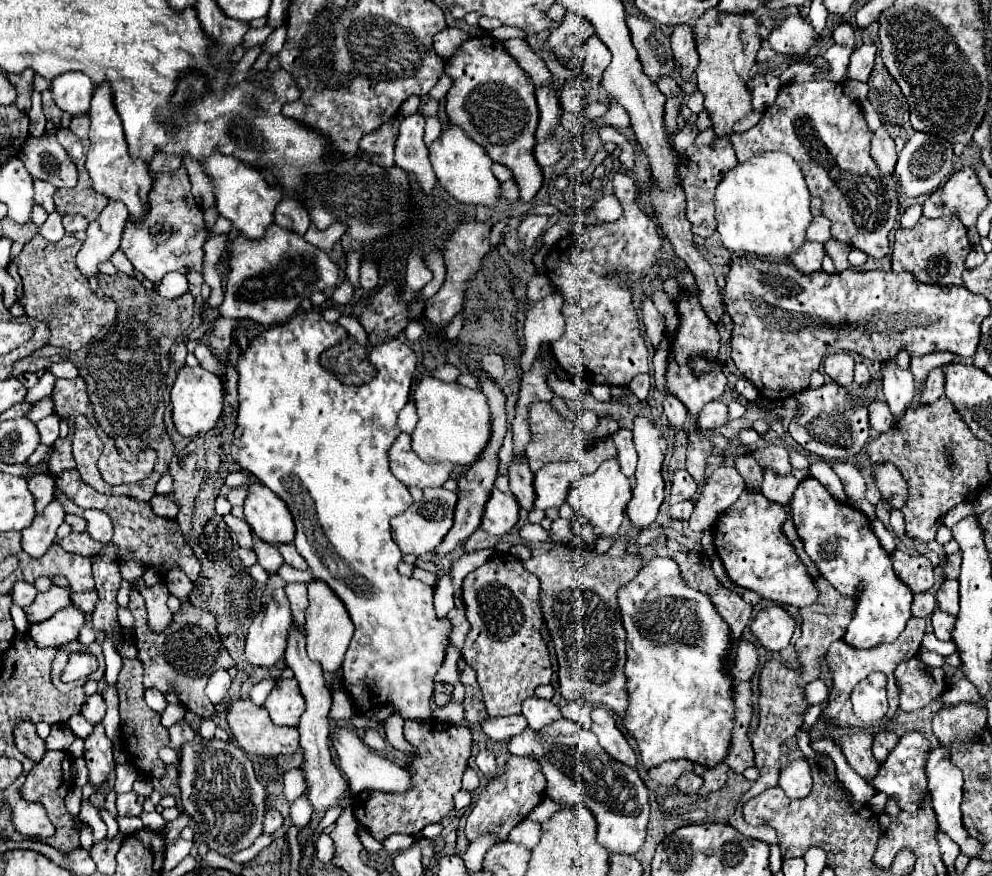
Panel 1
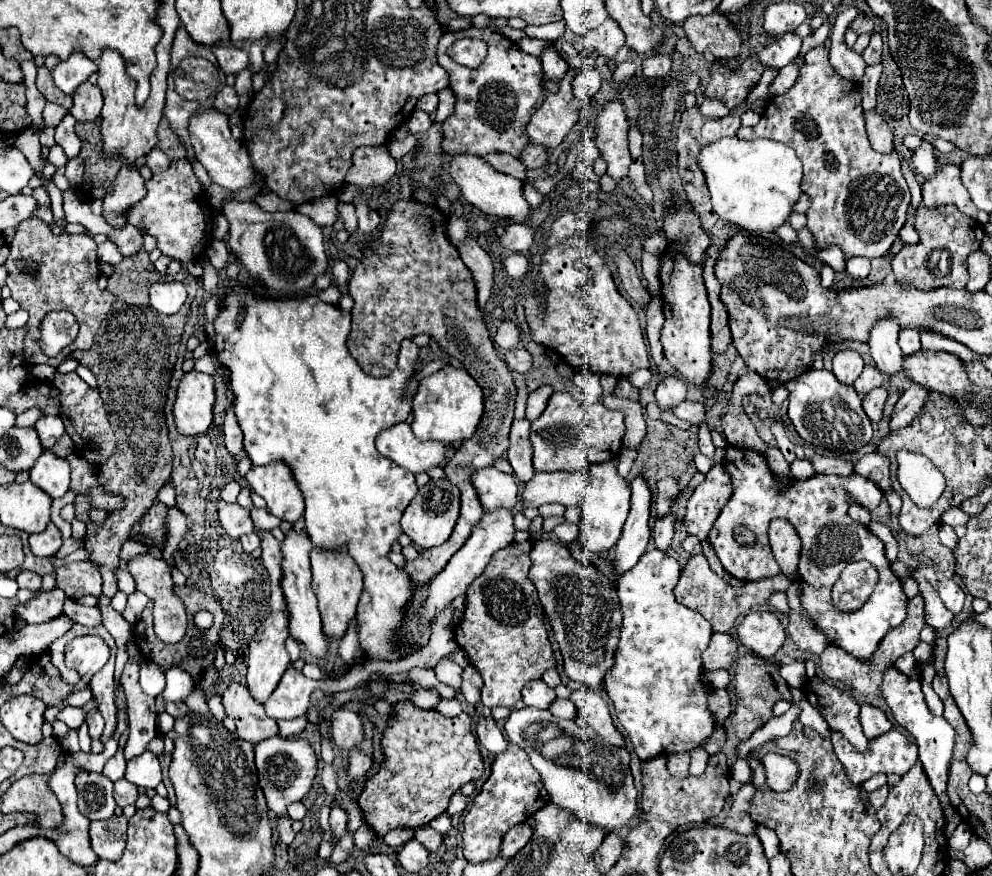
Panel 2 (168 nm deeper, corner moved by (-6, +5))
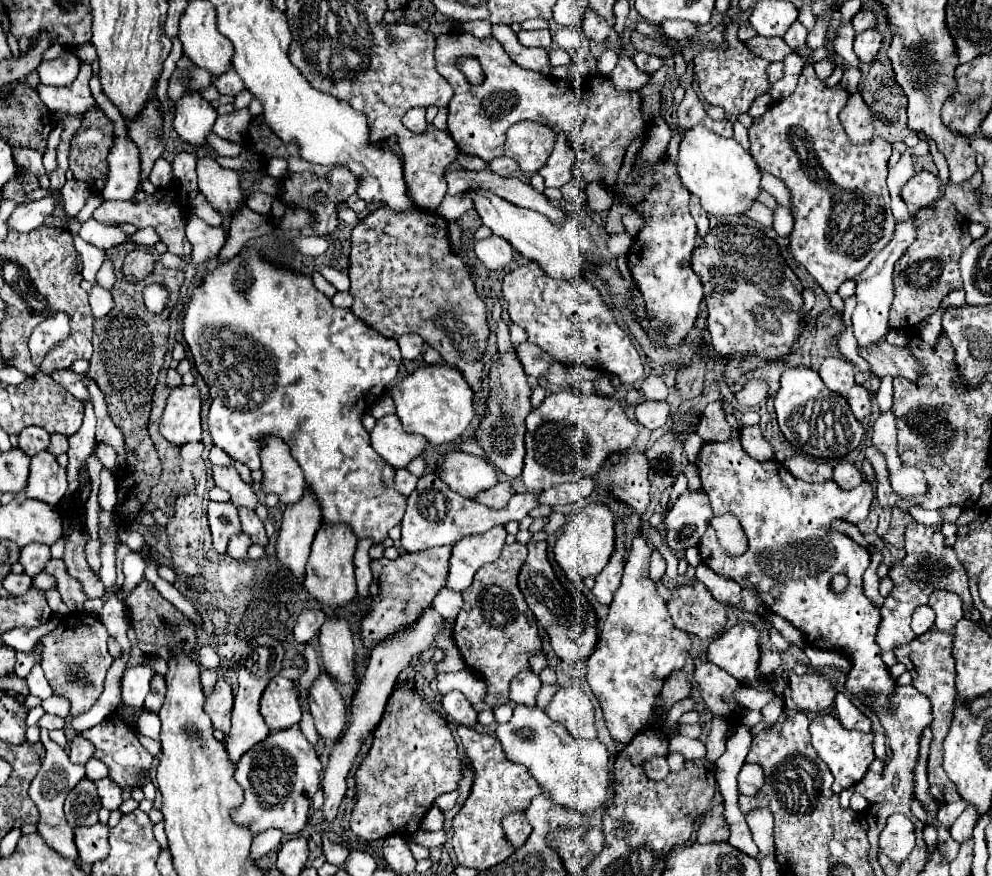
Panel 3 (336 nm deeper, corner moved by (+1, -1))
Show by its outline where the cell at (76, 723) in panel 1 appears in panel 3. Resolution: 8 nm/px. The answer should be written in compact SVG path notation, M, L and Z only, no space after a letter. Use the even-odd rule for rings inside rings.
M43 715L41 719L39 719L39 727L43 727L43 729L63 729L63 723L65 723L65 719L63 717L55 717L55 715Z

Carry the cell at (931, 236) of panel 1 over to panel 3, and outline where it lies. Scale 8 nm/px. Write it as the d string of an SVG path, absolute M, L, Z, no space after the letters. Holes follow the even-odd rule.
M941 199L933 211L921 211L919 215L919 235L895 265L895 299L889 313L889 327L895 331L915 329L925 317L937 311L941 299L949 291L961 289L957 257L973 241L969 235L969 221L963 219L947 199Z

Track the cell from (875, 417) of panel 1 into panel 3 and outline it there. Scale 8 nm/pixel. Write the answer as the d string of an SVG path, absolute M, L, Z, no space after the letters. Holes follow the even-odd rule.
M861 385L851 387L851 391L847 393L847 403L859 421L871 413L871 395Z

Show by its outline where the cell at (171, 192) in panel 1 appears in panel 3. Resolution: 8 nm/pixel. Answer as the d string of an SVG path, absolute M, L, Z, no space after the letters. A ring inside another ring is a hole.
M137 191L133 199L129 201L103 201L93 217L103 223L103 225L113 225L113 223L131 223L135 227L155 227L159 233L161 241L167 245L167 251L175 255L189 255L191 253L191 243L185 237L185 225L187 225L187 209L179 203L177 195L173 191L157 191L157 195L147 195L145 191Z

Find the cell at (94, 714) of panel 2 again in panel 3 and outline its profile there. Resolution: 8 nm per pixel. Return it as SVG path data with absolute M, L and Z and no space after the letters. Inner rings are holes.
M77 735L71 741L71 749L69 749L69 759L77 765L85 765L89 759L93 757L93 745L89 745L89 741L85 741L81 735Z

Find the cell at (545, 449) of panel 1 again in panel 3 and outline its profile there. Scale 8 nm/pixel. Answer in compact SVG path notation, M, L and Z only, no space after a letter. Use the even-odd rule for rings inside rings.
M569 389L551 393L527 415L527 455L521 477L529 491L545 491L561 483L577 483L585 477L593 477L609 455L633 447L637 435L637 425L625 417L623 407L613 397L595 393L583 397Z

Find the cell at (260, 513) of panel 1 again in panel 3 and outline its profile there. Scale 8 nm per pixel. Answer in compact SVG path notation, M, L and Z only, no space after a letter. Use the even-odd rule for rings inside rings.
M265 435L263 439L265 441L263 441L261 451L259 451L261 471L265 475L265 479L263 479L263 491L265 493L277 493L281 505L291 505L291 503L295 503L295 501L299 501L303 497L303 491L305 491L305 475L303 475L303 469L293 459L293 455L289 451L289 445L281 437Z

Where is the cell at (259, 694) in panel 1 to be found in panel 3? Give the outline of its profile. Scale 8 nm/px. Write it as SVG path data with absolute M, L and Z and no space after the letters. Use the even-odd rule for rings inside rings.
M305 609L299 615L299 621L295 625L295 639L299 643L311 641L319 633L323 621L325 621L325 613L323 611L319 611L319 609Z

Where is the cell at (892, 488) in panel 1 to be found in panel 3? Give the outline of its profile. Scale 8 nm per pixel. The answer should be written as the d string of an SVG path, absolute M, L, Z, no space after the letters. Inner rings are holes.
M841 461L841 463L837 463L837 465L833 467L833 481L835 481L841 489L845 489L845 491L855 489L857 485L863 483L861 471L859 471L853 463L847 463L847 461Z

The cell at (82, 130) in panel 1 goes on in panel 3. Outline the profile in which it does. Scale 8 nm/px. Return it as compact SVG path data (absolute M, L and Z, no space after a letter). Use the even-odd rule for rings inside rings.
M81 61L79 75L71 85L65 87L49 87L39 83L37 93L41 101L57 115L83 115L85 111L95 107L95 99L89 91L89 79L91 79L91 63Z

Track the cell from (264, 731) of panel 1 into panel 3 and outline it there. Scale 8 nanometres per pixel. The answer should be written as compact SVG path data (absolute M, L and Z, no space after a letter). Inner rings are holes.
M219 679L213 687L213 691L205 697L203 711L211 717L213 729L219 729L223 733L229 733L229 713L233 707L233 693L231 685L223 679Z

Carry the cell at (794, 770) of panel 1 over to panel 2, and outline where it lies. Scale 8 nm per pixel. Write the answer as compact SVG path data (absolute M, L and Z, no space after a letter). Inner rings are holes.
M768 753L762 759L766 767L766 783L774 791L790 791L798 779L798 765L794 759L778 753Z

